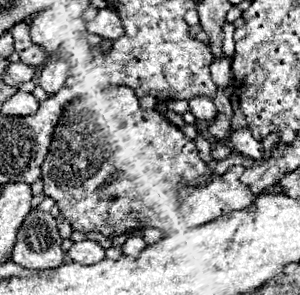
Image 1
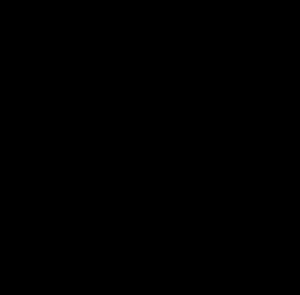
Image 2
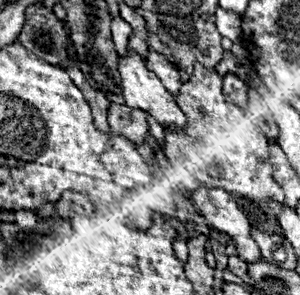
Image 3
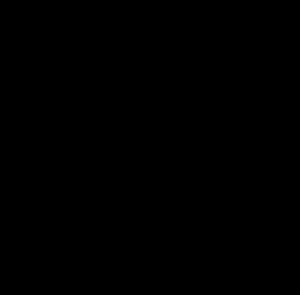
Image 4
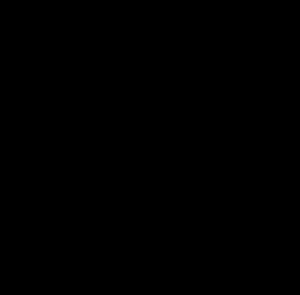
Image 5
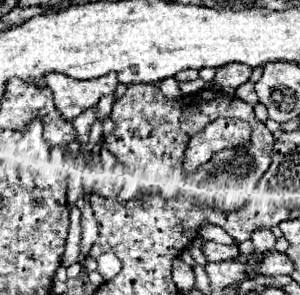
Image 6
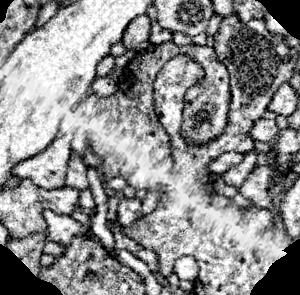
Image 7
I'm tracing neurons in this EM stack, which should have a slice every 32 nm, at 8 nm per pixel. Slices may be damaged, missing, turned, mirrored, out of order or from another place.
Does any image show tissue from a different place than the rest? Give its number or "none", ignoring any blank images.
3

